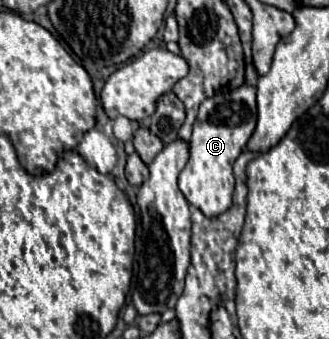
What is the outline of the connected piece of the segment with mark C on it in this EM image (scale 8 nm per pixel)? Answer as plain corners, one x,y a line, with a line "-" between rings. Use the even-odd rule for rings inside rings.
249,64
243,86
229,94
217,94
215,98
207,98
207,102
199,106
191,136
191,156
179,176
179,188
185,194
187,202
197,206
205,216
217,216
231,206
231,196
235,188
233,162
243,152
257,124
255,80
257,74
253,70
253,64

